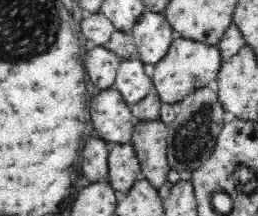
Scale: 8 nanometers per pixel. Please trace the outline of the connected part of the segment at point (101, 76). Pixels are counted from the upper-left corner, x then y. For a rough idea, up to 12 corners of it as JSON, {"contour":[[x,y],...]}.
{"contour":[[89,46],[84,58],[91,82],[112,88],[122,59],[104,46]]}

